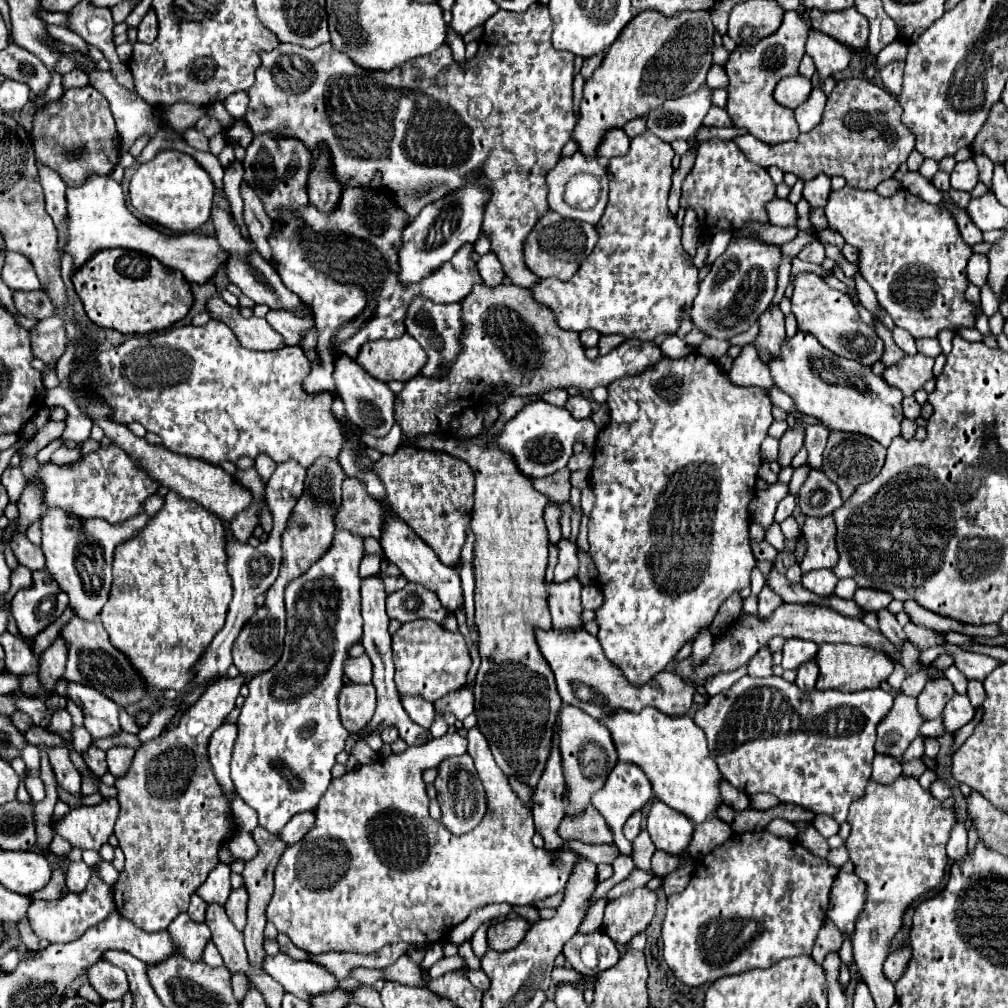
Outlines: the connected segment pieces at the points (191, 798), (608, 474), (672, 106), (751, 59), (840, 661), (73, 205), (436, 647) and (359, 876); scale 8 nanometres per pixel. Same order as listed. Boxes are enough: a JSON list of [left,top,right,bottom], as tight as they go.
[[114,676,244,932],[588,354,774,684],[646,88,712,142],[726,12,810,144],[816,644,892,692],[64,176,230,284],[392,620,470,702],[266,728,578,954]]

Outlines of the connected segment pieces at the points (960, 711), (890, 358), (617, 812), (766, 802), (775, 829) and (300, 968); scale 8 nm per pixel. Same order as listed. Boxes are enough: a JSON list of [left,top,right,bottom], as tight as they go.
[[944,694,976,734],[880,336,904,366],[592,762,652,856],[749,793,780,810],[765,819,799,840],[262,952,338,1000]]

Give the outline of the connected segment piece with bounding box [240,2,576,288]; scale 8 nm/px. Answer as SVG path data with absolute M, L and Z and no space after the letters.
M536 2L522 14L498 10L488 18L476 56L462 66L452 58L446 43L432 56L408 60L392 72L368 72L330 42L312 50L296 44L278 44L270 52L260 52L262 62L256 68L256 80L246 90L250 104L240 120L248 124L254 136L272 134L300 140L312 154L310 170L324 146L330 154L334 178L342 188L368 188L380 172L380 186L406 212L408 222L414 222L424 206L460 190L466 180L480 178L492 192L484 204L482 218L482 232L490 240L490 252L498 256L514 286L534 288L540 278L526 268L522 244L538 216L550 208L544 178L560 160L562 146L572 138L576 126L572 114L574 56L570 52L556 52L550 36L552 20L548 8Z

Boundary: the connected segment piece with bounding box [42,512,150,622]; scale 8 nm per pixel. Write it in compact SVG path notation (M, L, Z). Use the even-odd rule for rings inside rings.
M46 512L42 516L42 552L46 558L46 572L58 582L60 590L68 594L68 608L82 620L96 620L102 606L108 600L112 586L112 560L118 544L130 540L143 530L150 517L139 514L128 524L108 524L104 520L86 520L84 528L72 528L74 520L68 520L64 512Z

